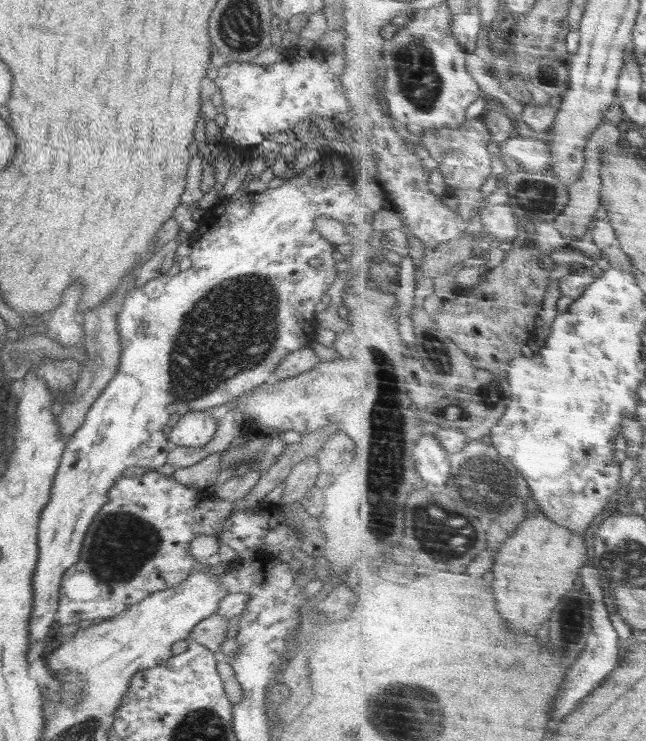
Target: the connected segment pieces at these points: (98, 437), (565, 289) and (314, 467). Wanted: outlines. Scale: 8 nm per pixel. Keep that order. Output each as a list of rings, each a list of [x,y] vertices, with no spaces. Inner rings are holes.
[[[335,145],[335,146],[334,146],[334,147],[333,147],[333,148],[332,148],[332,149],[328,149],[328,148],[327,148],[327,147],[317,147],[317,148],[318,148],[318,150],[322,150],[322,152],[319,152],[319,155],[318,155],[318,158],[317,158],[317,159],[316,159],[316,161],[315,161],[315,162],[314,162],[314,165],[309,165],[309,166],[306,166],[306,168],[305,168],[305,169],[304,169],[304,170],[303,170],[303,171],[302,171],[302,172],[301,172],[301,173],[300,173],[300,174],[298,174],[298,175],[294,175],[294,176],[293,176],[293,177],[290,177],[290,178],[289,178],[289,179],[287,179],[287,180],[284,180],[284,183],[283,183],[283,184],[282,184],[282,185],[281,185],[281,186],[278,186],[278,187],[276,187],[276,188],[267,188],[267,189],[266,189],[266,190],[264,190],[264,191],[263,191],[263,192],[260,192],[260,193],[259,193],[259,194],[258,194],[258,193],[255,193],[255,194],[254,194],[254,193],[253,193],[253,192],[252,192],[252,193],[250,193],[250,194],[248,194],[248,196],[246,196],[246,198],[238,198],[238,200],[230,200],[230,202],[224,202],[224,204],[220,204],[220,206],[214,206],[214,208],[212,208],[212,210],[210,210],[210,212],[208,212],[208,214],[206,214],[206,216],[204,216],[204,218],[203,218],[203,219],[201,219],[201,220],[200,220],[200,226],[201,226],[201,229],[200,229],[200,231],[199,231],[199,232],[194,232],[194,233],[191,233],[191,234],[190,234],[190,235],[188,235],[188,237],[189,237],[189,244],[190,244],[190,246],[191,246],[191,254],[190,254],[190,255],[189,255],[189,258],[190,258],[190,260],[191,260],[191,262],[192,262],[192,264],[191,264],[191,267],[190,267],[190,269],[189,269],[189,270],[186,270],[186,271],[185,271],[185,272],[180,272],[180,275],[174,275],[174,276],[169,276],[169,277],[167,277],[167,278],[164,278],[164,279],[163,279],[163,278],[162,278],[162,277],[157,277],[157,278],[152,278],[152,280],[151,280],[151,281],[150,281],[150,280],[148,280],[148,282],[146,282],[146,284],[142,284],[142,286],[138,286],[138,288],[135,288],[135,287],[134,287],[134,286],[132,286],[132,288],[130,288],[130,289],[129,289],[129,290],[128,290],[128,292],[126,292],[126,295],[125,295],[125,298],[124,298],[124,299],[123,299],[123,304],[122,304],[122,305],[121,305],[121,308],[120,308],[120,313],[119,313],[119,314],[118,314],[118,318],[116,318],[116,319],[118,319],[118,331],[120,331],[120,337],[121,337],[121,338],[120,338],[120,345],[121,345],[121,346],[122,346],[122,351],[121,351],[121,353],[120,353],[120,366],[118,366],[118,370],[117,370],[117,372],[116,372],[116,374],[114,374],[114,378],[113,378],[113,379],[112,379],[112,380],[110,380],[110,382],[108,382],[108,384],[107,384],[107,385],[106,385],[106,388],[105,388],[105,389],[104,389],[104,390],[103,390],[103,391],[102,391],[102,392],[101,392],[101,394],[100,394],[100,396],[99,396],[99,397],[98,397],[98,398],[97,398],[97,399],[96,399],[96,400],[95,400],[95,401],[94,401],[94,402],[93,402],[93,403],[92,403],[92,406],[91,406],[91,408],[90,408],[90,409],[89,409],[89,412],[88,412],[88,415],[87,415],[87,416],[86,416],[86,419],[85,419],[85,420],[84,420],[84,423],[83,423],[83,425],[80,425],[80,427],[78,427],[78,429],[76,429],[76,430],[75,430],[75,431],[74,431],[74,434],[72,434],[72,436],[70,436],[70,440],[68,440],[68,442],[67,442],[67,444],[66,444],[66,448],[64,448],[64,452],[63,452],[63,454],[62,454],[62,458],[61,458],[61,461],[60,461],[60,464],[59,464],[59,467],[58,467],[58,470],[57,470],[57,472],[56,472],[56,474],[55,474],[55,476],[54,476],[54,482],[52,482],[52,488],[50,488],[50,496],[49,496],[49,500],[48,500],[48,504],[46,504],[46,506],[44,506],[44,508],[43,508],[43,509],[42,509],[42,510],[41,510],[41,515],[40,515],[40,520],[39,520],[39,526],[38,526],[38,534],[37,534],[37,537],[38,537],[38,550],[39,550],[39,552],[38,552],[38,557],[39,557],[39,560],[38,560],[38,563],[37,563],[37,570],[36,570],[36,573],[35,573],[35,574],[34,574],[34,575],[33,575],[33,576],[32,576],[32,591],[34,591],[34,602],[32,602],[32,618],[30,618],[30,622],[28,622],[28,629],[30,629],[30,646],[31,646],[31,645],[32,645],[32,644],[33,644],[33,643],[36,643],[36,642],[38,642],[38,641],[42,641],[42,640],[44,640],[44,639],[45,639],[45,638],[46,638],[46,636],[47,636],[47,634],[48,634],[48,630],[50,630],[50,626],[52,626],[52,624],[54,624],[54,621],[55,621],[55,614],[56,614],[56,611],[57,611],[57,608],[58,608],[58,602],[59,602],[59,592],[60,592],[60,583],[61,583],[61,582],[62,582],[62,575],[63,575],[63,574],[64,574],[64,571],[65,571],[65,570],[66,570],[66,569],[67,569],[67,568],[70,568],[70,567],[71,567],[71,566],[74,566],[74,565],[76,565],[76,564],[77,564],[77,563],[78,563],[78,560],[79,560],[79,554],[80,554],[80,551],[81,551],[81,550],[82,550],[82,543],[81,543],[81,542],[82,542],[82,541],[83,541],[83,540],[84,540],[84,538],[85,538],[85,536],[86,536],[86,533],[87,533],[87,530],[88,530],[88,527],[89,527],[89,526],[90,526],[90,524],[92,524],[92,520],[94,520],[94,518],[96,518],[96,514],[98,514],[98,512],[100,512],[100,508],[102,508],[102,507],[103,507],[103,506],[104,506],[104,502],[108,502],[108,490],[110,490],[110,489],[111,489],[111,488],[112,488],[112,486],[114,486],[114,485],[115,485],[115,484],[116,484],[116,481],[117,481],[117,479],[119,479],[119,478],[122,478],[122,477],[123,477],[123,476],[122,476],[122,474],[124,474],[124,470],[126,470],[126,469],[127,469],[127,468],[130,468],[130,466],[142,466],[142,467],[148,467],[148,468],[151,468],[151,469],[152,469],[152,470],[157,470],[157,469],[159,469],[159,468],[160,468],[160,467],[161,467],[161,466],[162,466],[162,465],[163,465],[163,464],[165,464],[165,463],[166,463],[166,462],[167,462],[167,456],[168,456],[168,453],[169,453],[169,450],[170,450],[170,444],[169,444],[169,440],[168,440],[168,438],[167,438],[167,434],[166,434],[166,429],[167,429],[167,426],[168,426],[168,425],[169,425],[169,424],[171,424],[171,423],[172,423],[172,422],[173,422],[173,421],[174,421],[174,420],[175,420],[175,419],[176,419],[176,418],[178,418],[178,417],[180,417],[180,416],[182,416],[182,415],[184,415],[184,414],[187,414],[187,413],[190,413],[190,412],[195,412],[195,411],[201,411],[201,410],[205,410],[205,409],[207,409],[207,408],[208,408],[208,409],[214,409],[214,408],[215,408],[215,407],[218,407],[218,406],[222,406],[222,404],[225,404],[225,405],[228,405],[228,402],[230,402],[230,400],[236,400],[236,398],[240,398],[240,396],[244,396],[244,394],[246,394],[246,392],[252,392],[252,390],[254,390],[254,389],[255,389],[255,388],[258,388],[258,386],[260,386],[260,385],[262,385],[262,384],[263,384],[263,383],[264,383],[264,381],[269,381],[269,380],[271,380],[271,376],[272,376],[272,372],[273,372],[273,370],[274,370],[274,369],[275,369],[275,368],[276,368],[276,366],[278,366],[278,365],[279,365],[279,364],[280,364],[280,363],[281,363],[281,362],[282,362],[282,359],[283,359],[283,358],[284,358],[284,357],[285,357],[285,356],[286,356],[286,355],[287,355],[287,354],[290,354],[290,353],[292,353],[292,352],[296,352],[296,351],[298,351],[298,350],[301,350],[301,349],[302,349],[302,348],[303,348],[303,347],[306,347],[306,346],[307,346],[307,345],[309,345],[309,344],[311,344],[311,343],[313,343],[313,337],[314,337],[314,334],[315,334],[315,326],[316,326],[316,324],[317,324],[317,321],[316,321],[316,320],[315,320],[315,315],[316,315],[316,314],[315,314],[315,307],[316,307],[316,305],[317,305],[317,304],[318,304],[318,303],[320,303],[320,302],[322,302],[322,300],[323,300],[323,299],[325,299],[325,297],[326,297],[326,296],[327,296],[327,295],[328,295],[328,293],[329,293],[329,292],[330,292],[330,289],[331,289],[331,287],[332,287],[332,284],[334,284],[334,280],[336,280],[336,278],[338,278],[338,272],[339,272],[339,271],[340,271],[340,270],[341,270],[341,269],[343,269],[343,268],[344,268],[344,267],[345,267],[345,266],[347,266],[347,265],[348,265],[348,262],[347,262],[347,259],[346,259],[346,258],[334,258],[334,256],[332,256],[332,254],[336,254],[336,252],[345,252],[345,245],[334,245],[334,244],[332,244],[332,243],[330,243],[330,242],[329,242],[329,241],[327,241],[327,240],[326,240],[326,239],[325,239],[325,238],[324,238],[324,237],[322,237],[322,235],[320,235],[320,232],[318,232],[318,230],[317,230],[317,229],[316,229],[316,224],[315,224],[315,219],[316,219],[316,217],[318,217],[318,216],[320,216],[320,215],[322,215],[322,214],[326,214],[326,216],[327,216],[327,217],[328,217],[328,216],[330,216],[330,217],[332,217],[332,218],[336,218],[336,220],[337,220],[337,222],[338,222],[338,220],[342,220],[342,222],[348,222],[348,224],[350,224],[350,226],[346,226],[346,224],[342,224],[342,226],[340,226],[340,227],[341,227],[341,229],[342,229],[342,231],[343,231],[343,233],[344,233],[344,236],[345,236],[345,238],[346,238],[346,236],[348,236],[348,237],[349,237],[349,236],[350,236],[350,235],[352,235],[352,234],[354,234],[354,228],[358,228],[358,226],[352,226],[352,224],[368,224],[368,228],[366,228],[366,230],[368,230],[368,232],[364,232],[364,234],[366,234],[366,233],[370,233],[370,232],[372,232],[372,231],[376,231],[376,230],[377,230],[377,229],[379,229],[379,228],[380,228],[380,227],[381,227],[381,225],[382,225],[382,224],[383,224],[383,220],[382,220],[382,218],[381,218],[381,216],[374,216],[374,212],[372,212],[372,207],[371,207],[371,206],[370,206],[370,205],[368,205],[368,208],[362,208],[362,205],[361,205],[361,204],[358,204],[358,203],[357,203],[357,202],[356,202],[356,201],[355,201],[355,190],[354,190],[354,187],[353,187],[353,184],[352,184],[352,182],[353,182],[353,176],[354,176],[354,174],[353,174],[353,173],[352,173],[352,171],[351,171],[351,170],[350,170],[350,163],[349,163],[349,147],[348,147],[348,146],[342,146],[342,145]],[[310,260],[318,260],[318,264],[316,264],[316,266],[314,266],[314,264],[310,264]]]
[[[582,266],[582,274],[570,273],[559,282],[562,298],[559,300],[559,315],[567,314],[570,308],[597,282],[590,267]]]
[[[317,456],[307,457],[292,468],[287,478],[285,478],[286,485],[284,486],[284,497],[279,509],[281,514],[287,518],[286,512],[282,510],[284,506],[291,506],[296,502],[300,502],[306,492],[315,486],[316,476],[318,476],[319,463]]]

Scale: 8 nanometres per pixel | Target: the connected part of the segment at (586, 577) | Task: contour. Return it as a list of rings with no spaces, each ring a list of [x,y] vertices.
[[[593,561],[588,562],[588,565],[584,566],[580,572],[584,587],[586,587],[586,589],[590,591],[590,595],[592,595],[594,630],[590,635],[584,656],[576,662],[576,666],[572,668],[572,672],[568,674],[568,678],[566,678],[566,682],[564,682],[562,696],[558,698],[558,706],[556,706],[556,718],[558,718],[558,720],[562,720],[562,718],[566,718],[568,714],[572,714],[572,712],[576,710],[576,706],[578,706],[586,696],[590,696],[590,694],[602,684],[602,680],[606,680],[606,678],[616,670],[616,666],[618,666],[618,662],[620,662],[620,656],[622,656],[619,632],[616,630],[615,623],[612,622],[610,612],[608,612],[608,608],[604,603],[604,589],[609,587],[608,584],[599,574],[599,570],[596,568]]]

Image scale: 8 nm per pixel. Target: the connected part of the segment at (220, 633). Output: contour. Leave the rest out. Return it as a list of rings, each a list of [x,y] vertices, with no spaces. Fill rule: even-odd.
[[[214,613],[192,628],[188,637],[207,646],[213,653],[221,653],[220,644],[227,639],[228,628],[230,628],[230,618],[220,615],[220,613]]]

